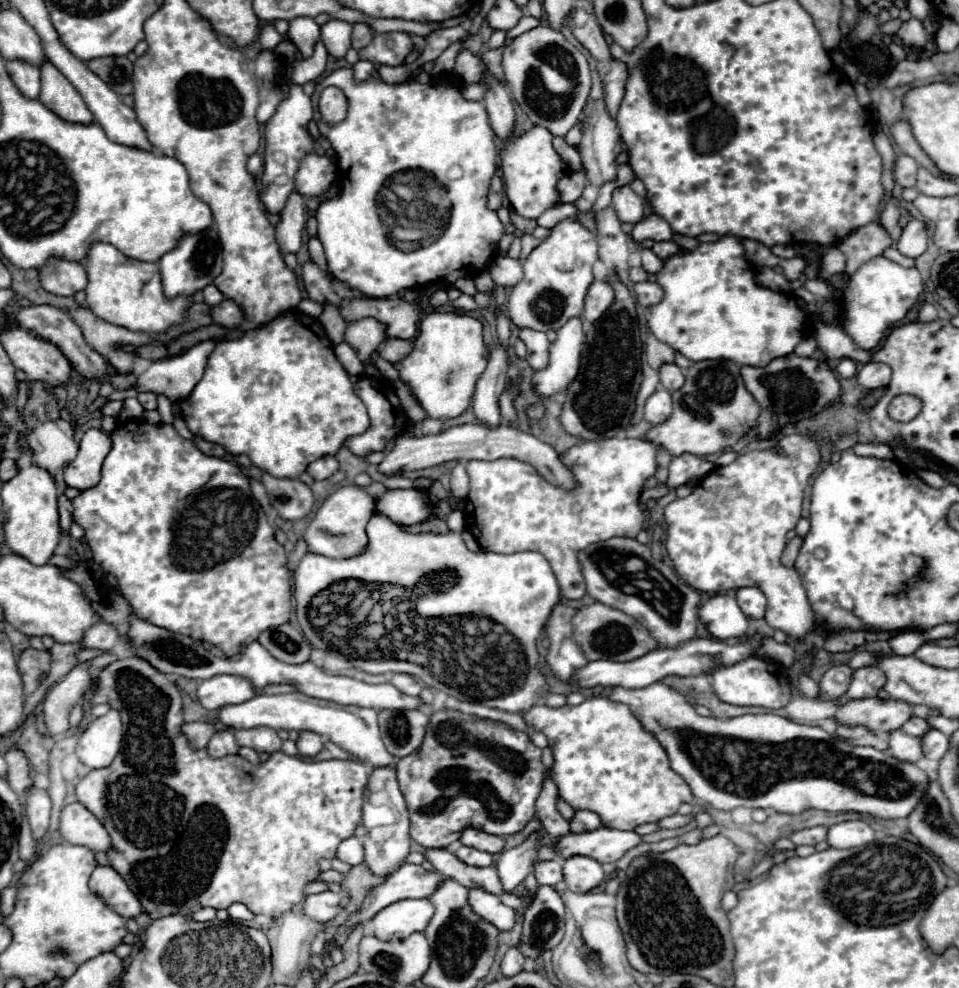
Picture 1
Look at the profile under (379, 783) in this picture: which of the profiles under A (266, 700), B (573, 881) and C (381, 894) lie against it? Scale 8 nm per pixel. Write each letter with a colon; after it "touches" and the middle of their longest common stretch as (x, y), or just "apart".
A: touches (383, 764)
B: apart
C: touches (394, 871)

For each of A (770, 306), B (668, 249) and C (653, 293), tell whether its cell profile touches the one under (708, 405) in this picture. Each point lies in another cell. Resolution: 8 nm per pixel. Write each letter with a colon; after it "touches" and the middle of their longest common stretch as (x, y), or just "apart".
A: touches (719, 359)
B: apart
C: apart

